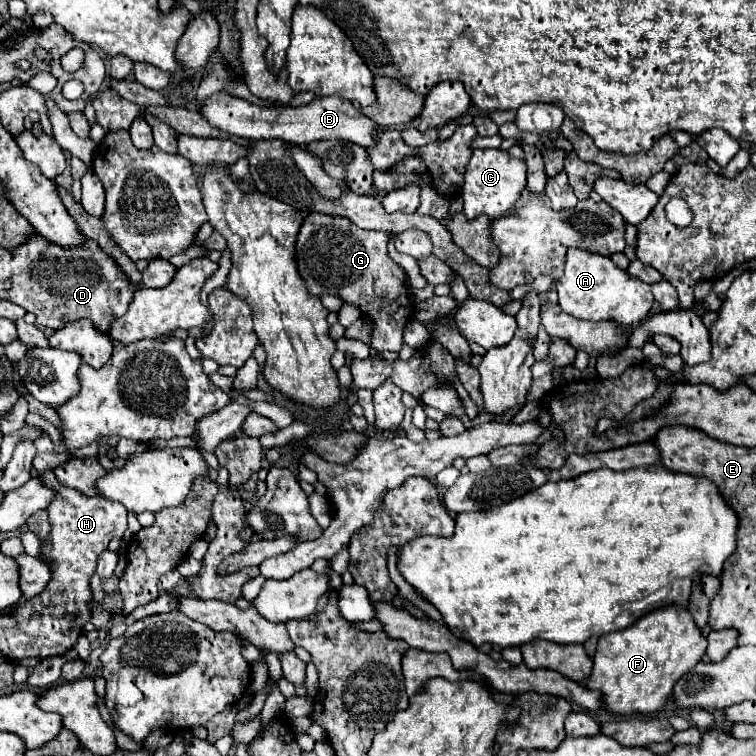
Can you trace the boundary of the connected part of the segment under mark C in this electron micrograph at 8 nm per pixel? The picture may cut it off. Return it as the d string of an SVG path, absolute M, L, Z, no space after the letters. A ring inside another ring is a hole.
M495 148L473 150L473 156L467 164L465 182L461 186L461 198L465 200L465 216L467 218L477 218L481 214L489 218L503 216L513 208L513 204L521 196L521 190L527 186L525 178L527 178L525 160L513 158L507 152Z

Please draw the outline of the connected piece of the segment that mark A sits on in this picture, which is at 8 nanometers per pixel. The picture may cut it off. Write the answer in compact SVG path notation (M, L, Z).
M579 248L567 250L565 272L555 282L555 286L559 292L559 308L573 318L589 322L613 320L617 326L639 326L641 320L647 320L649 310L655 302L649 284L629 276L609 256Z

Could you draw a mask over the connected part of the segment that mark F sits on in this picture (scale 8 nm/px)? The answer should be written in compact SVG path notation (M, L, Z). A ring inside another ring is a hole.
M663 606L663 610L653 610L653 614L639 618L633 626L599 638L587 686L603 694L607 712L649 714L667 702L675 680L701 662L705 650L707 638L693 622L689 608Z

